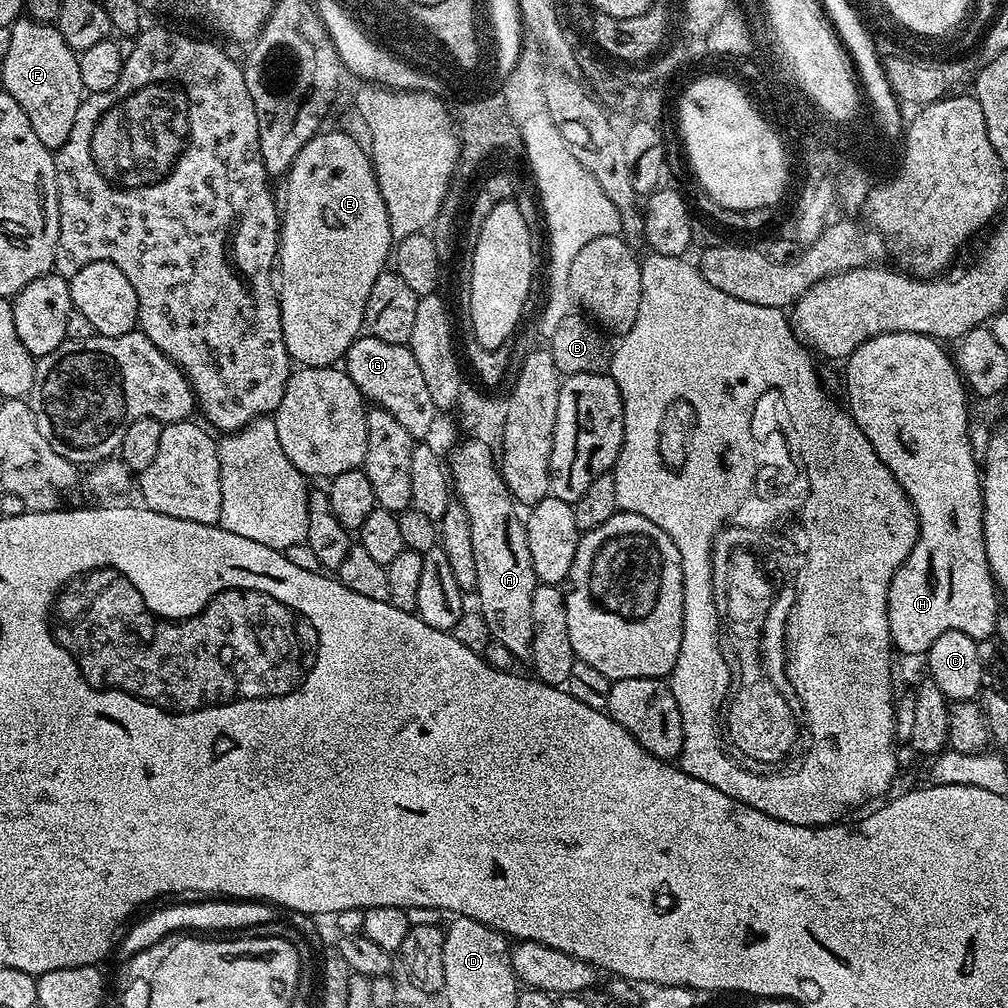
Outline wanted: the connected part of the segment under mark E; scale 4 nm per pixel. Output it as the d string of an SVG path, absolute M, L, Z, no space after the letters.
M321 130L313 136L310 142L294 158L292 167L286 173L288 189L282 196L282 223L280 226L280 246L278 249L278 295L280 298L280 317L282 318L282 334L286 342L286 350L289 357L297 365L305 368L331 368L337 362L343 361L344 349L349 348L356 337L361 335L364 326L364 307L366 298L370 298L370 286L378 278L378 274L385 271L387 262L390 260L390 253L394 248L394 241L390 234L390 222L386 214L386 202L378 190L376 172L372 169L372 157L366 151L365 145L347 136L344 132L327 132Z

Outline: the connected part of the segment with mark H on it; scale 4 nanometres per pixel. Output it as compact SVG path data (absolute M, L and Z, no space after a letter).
M891 332L890 334L882 334L862 342L862 346L858 346L858 350L850 353L846 358L846 363L843 365L845 368L844 374L842 373L842 388L843 391L848 391L846 411L855 424L860 427L862 434L866 434L866 438L870 438L870 446L874 446L878 458L882 458L882 462L890 470L890 474L894 474L894 478L898 478L898 482L914 506L916 517L920 520L920 533L914 542L912 553L904 559L904 563L900 565L899 572L893 574L888 598L888 625L890 626L892 647L897 653L903 654L905 657L916 656L919 652L920 655L927 653L930 645L941 634L946 634L946 630L958 630L977 642L991 641L993 639L991 636L996 636L998 632L998 615L996 616L998 589L996 581L992 579L992 571L986 558L986 542L984 541L982 472L978 467L978 461L971 452L970 438L967 437L969 397L967 395L964 396L966 384L954 363L953 357L949 353L947 356L944 353L944 348L945 345L941 341L933 340L931 336L910 334L909 332Z

